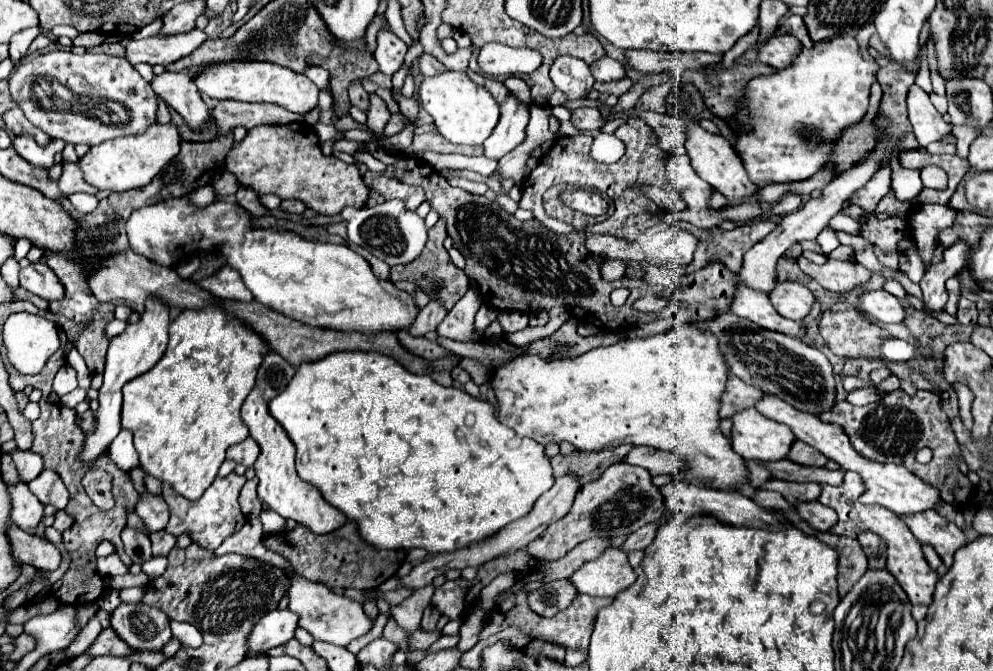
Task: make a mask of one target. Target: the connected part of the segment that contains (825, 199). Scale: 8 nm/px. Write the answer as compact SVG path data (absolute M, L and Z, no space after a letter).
M865 158L863 162L859 162L857 166L853 166L851 172L845 172L845 176L839 176L839 178L831 180L831 182L823 188L823 194L821 194L819 198L811 198L811 200L809 200L805 206L801 206L797 212L787 214L769 236L765 236L761 242L757 242L753 248L749 248L749 250L745 252L745 256L743 256L743 268L741 268L741 272L739 272L741 282L743 282L745 286L757 290L757 292L769 294L769 292L775 288L775 284L777 284L777 272L771 272L771 270L775 270L777 260L785 254L785 250L791 248L791 246L797 244L797 242L815 240L817 234L829 224L829 220L843 208L845 200L847 200L857 188L861 188L861 184L865 184L865 182L875 174L877 162L879 162L879 158L873 158L873 162L871 162L871 158Z

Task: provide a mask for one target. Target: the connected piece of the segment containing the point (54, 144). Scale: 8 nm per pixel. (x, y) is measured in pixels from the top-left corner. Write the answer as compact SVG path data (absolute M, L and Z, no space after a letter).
M15 136L13 148L17 150L17 154L21 158L25 158L27 162L31 162L33 166L51 168L53 166L53 156L57 152L63 152L65 142L63 140L51 140L47 146L41 146L31 136Z

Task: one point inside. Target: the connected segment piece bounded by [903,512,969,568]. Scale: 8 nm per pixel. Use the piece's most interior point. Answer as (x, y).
(929, 528)

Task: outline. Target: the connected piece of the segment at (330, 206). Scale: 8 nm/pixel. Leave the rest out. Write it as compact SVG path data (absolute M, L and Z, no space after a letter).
M305 122L267 124L267 126L255 126L247 130L247 136L243 138L243 142L229 152L225 168L231 174L235 174L241 186L255 190L257 194L275 194L281 200L287 200L287 198L301 200L307 208L311 208L315 214L321 214L321 216L337 216L345 206L365 208L369 198L369 186L363 182L363 176L357 164L345 164L335 156L325 156L321 152L321 142L315 130Z

